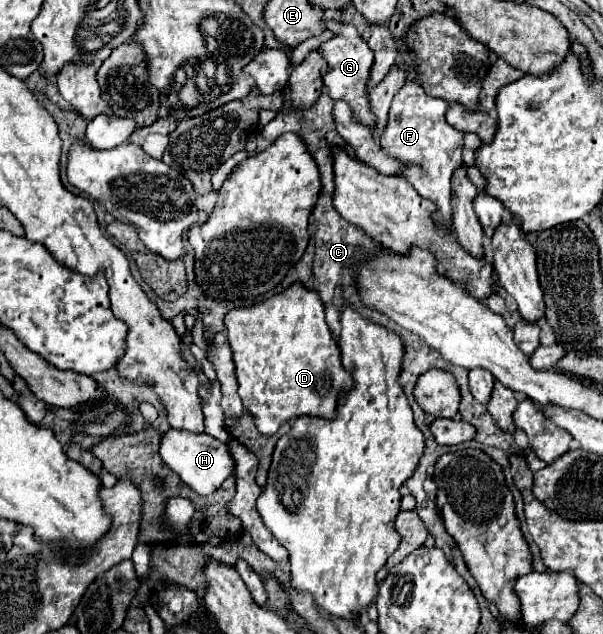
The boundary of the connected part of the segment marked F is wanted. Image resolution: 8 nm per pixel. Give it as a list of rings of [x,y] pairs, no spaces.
[[[416,77],[404,83],[404,87],[396,93],[390,113],[388,113],[388,125],[384,127],[380,135],[380,145],[396,155],[398,159],[404,159],[408,163],[408,171],[404,171],[404,179],[408,179],[414,189],[426,197],[432,199],[438,207],[438,213],[434,219],[442,227],[452,227],[452,209],[450,209],[450,179],[456,167],[460,167],[462,161],[462,147],[464,147],[464,133],[456,131],[446,121],[448,103],[442,99],[426,95],[424,87],[418,83]]]

